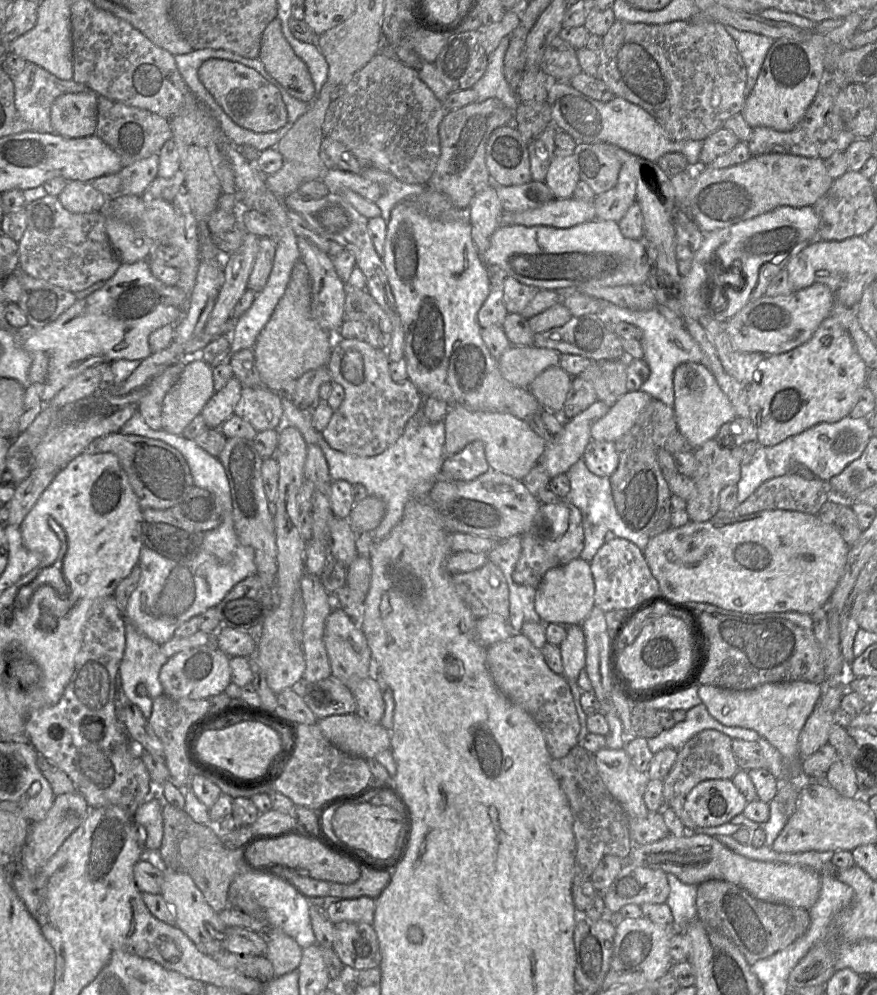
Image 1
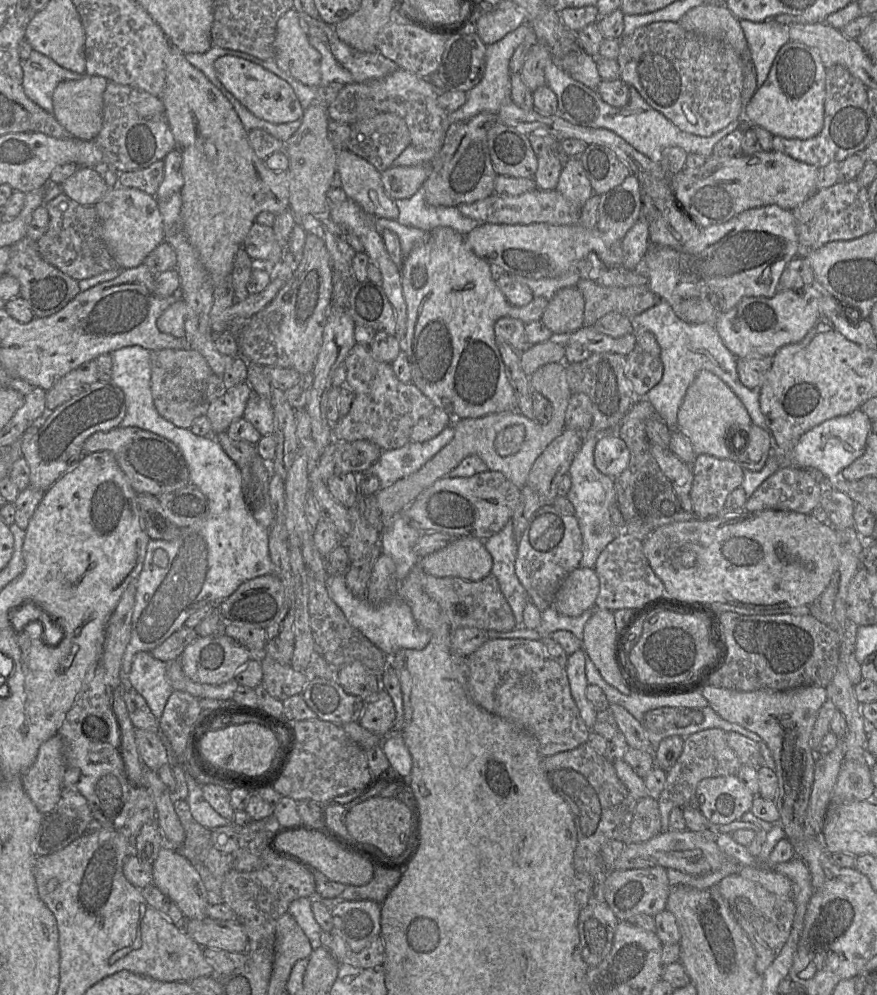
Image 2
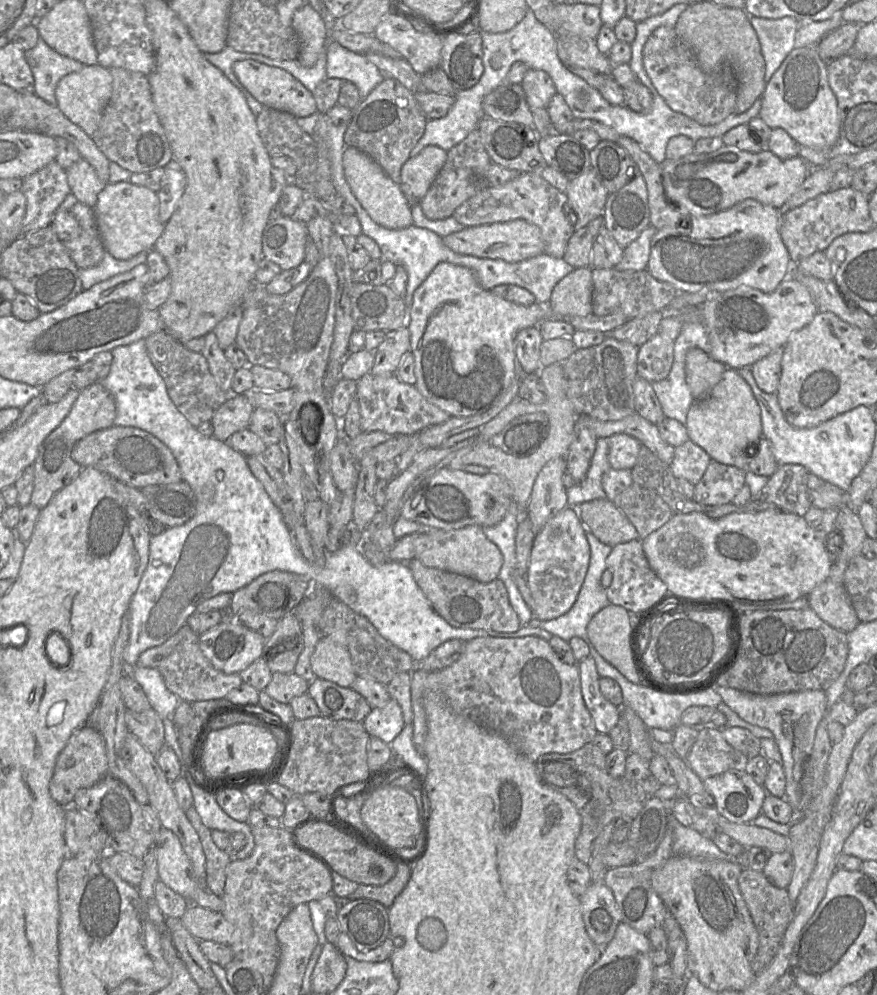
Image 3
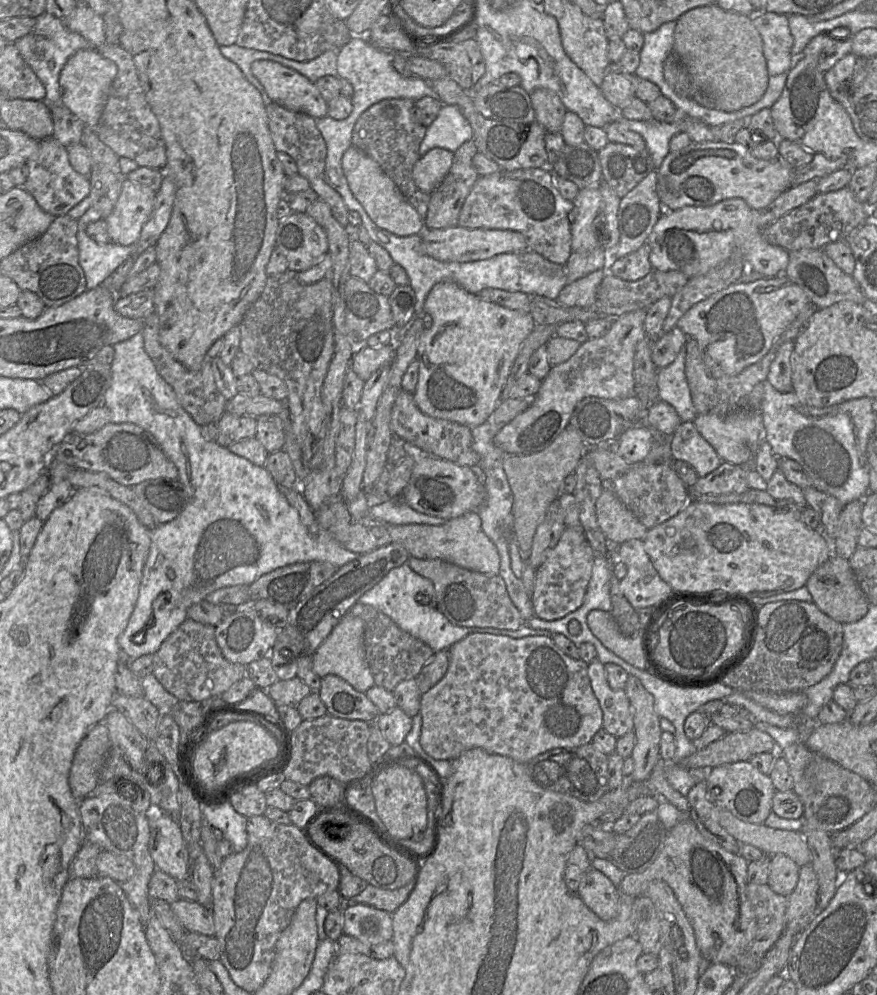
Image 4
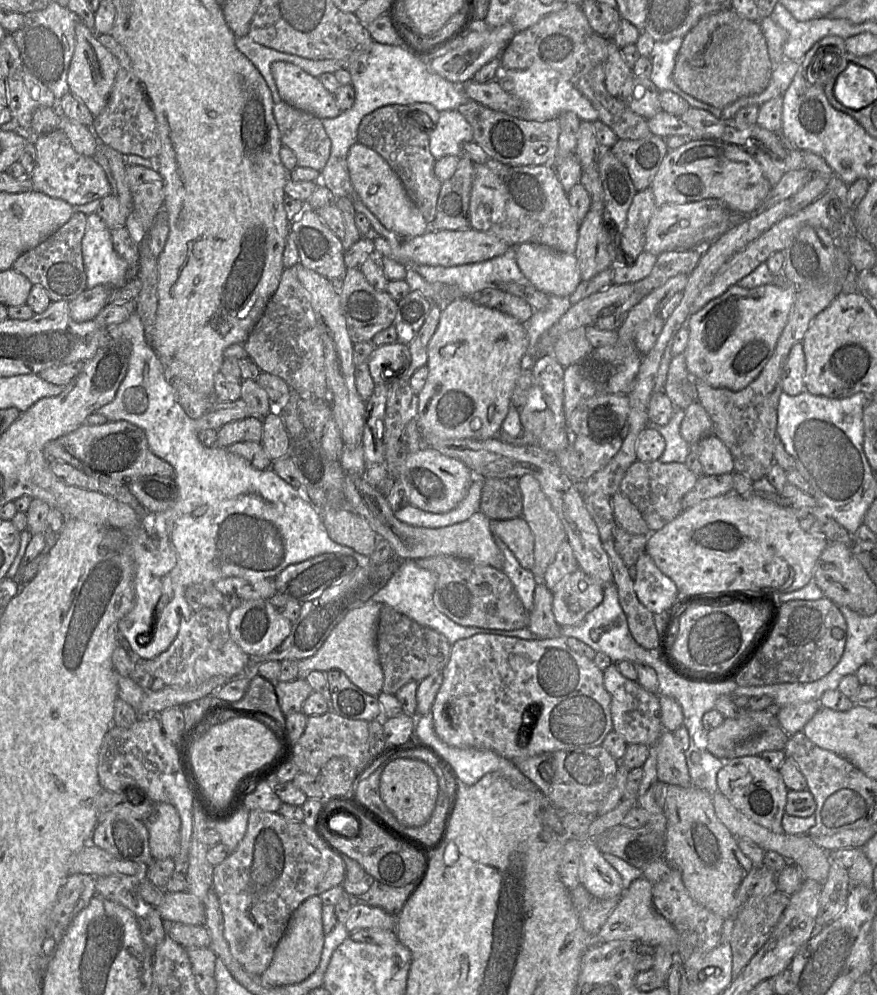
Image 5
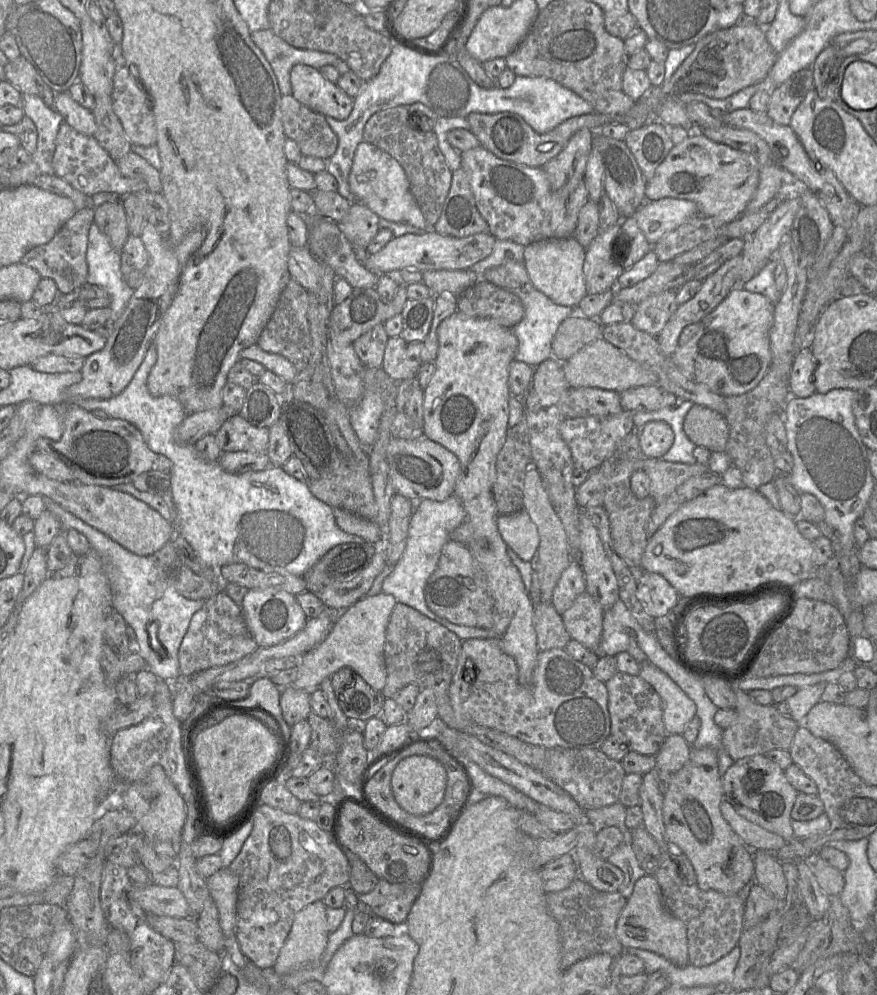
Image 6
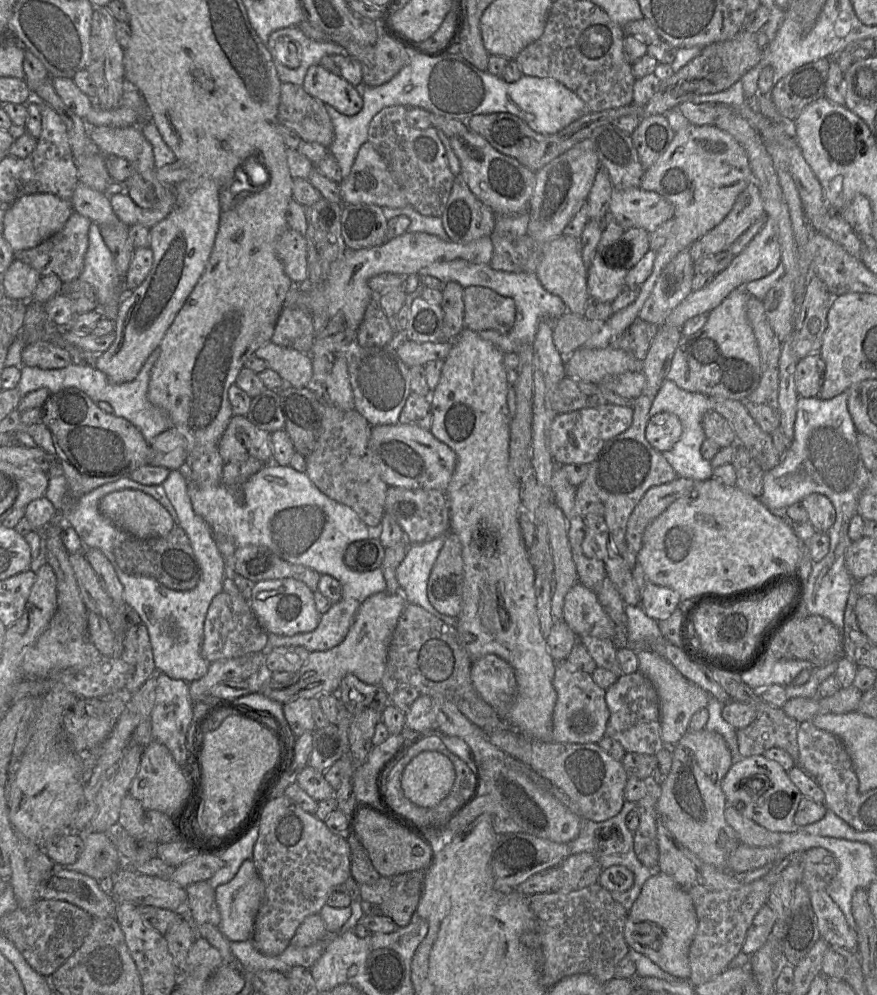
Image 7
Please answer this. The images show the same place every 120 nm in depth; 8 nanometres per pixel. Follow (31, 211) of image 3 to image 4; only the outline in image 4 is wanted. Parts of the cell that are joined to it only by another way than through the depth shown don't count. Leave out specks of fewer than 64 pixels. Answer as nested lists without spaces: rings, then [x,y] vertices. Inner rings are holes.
[[[53,137],[39,141],[37,152],[28,160],[29,174],[22,187],[29,192],[45,212],[60,217],[89,196],[90,177],[73,169],[69,162],[68,149]]]

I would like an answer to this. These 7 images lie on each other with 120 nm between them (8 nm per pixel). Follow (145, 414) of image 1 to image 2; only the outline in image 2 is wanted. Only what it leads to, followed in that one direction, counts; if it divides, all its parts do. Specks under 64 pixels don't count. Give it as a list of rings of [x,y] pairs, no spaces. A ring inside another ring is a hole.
[[[162,349],[151,351],[151,394],[157,412],[164,419],[170,421],[179,428],[189,429],[193,421],[206,414],[208,403],[206,388],[208,378],[212,374],[206,359],[196,350]]]

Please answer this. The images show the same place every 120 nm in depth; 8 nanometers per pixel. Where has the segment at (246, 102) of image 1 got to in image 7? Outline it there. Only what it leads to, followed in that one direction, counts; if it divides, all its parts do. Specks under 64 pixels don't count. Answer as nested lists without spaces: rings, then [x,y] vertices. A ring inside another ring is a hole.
[[[320,65],[308,68],[302,87],[309,95],[346,116],[354,116],[363,107],[361,87],[353,86],[340,74]]]

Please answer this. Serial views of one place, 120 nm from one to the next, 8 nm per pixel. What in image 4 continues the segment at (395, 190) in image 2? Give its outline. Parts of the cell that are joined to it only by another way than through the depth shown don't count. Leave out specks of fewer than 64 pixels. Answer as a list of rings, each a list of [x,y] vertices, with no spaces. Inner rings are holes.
[[[432,148],[421,156],[412,170],[416,186],[431,194],[443,181],[453,163],[454,154],[443,148]]]

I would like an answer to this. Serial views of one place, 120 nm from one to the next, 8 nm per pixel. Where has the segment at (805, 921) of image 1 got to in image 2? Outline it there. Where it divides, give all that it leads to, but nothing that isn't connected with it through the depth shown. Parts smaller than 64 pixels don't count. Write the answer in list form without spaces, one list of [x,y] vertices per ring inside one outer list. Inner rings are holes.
[[[738,874],[727,875],[715,886],[726,900],[737,923],[756,954],[755,969],[762,975],[786,944],[792,929],[796,904],[792,896],[781,896]]]

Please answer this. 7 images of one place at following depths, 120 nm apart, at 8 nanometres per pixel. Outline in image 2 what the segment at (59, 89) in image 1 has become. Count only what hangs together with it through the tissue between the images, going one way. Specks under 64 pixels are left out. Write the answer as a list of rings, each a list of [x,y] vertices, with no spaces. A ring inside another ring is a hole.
[[[33,51],[31,56],[21,62],[23,79],[21,85],[25,94],[48,113],[53,114],[53,93],[59,83],[79,80],[79,74],[58,65],[48,56]]]

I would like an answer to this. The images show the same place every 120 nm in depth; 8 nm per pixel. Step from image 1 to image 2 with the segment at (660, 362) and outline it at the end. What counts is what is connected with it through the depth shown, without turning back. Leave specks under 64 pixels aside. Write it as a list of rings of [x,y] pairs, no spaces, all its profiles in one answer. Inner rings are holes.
[[[666,301],[631,318],[637,329],[651,332],[660,346],[663,362],[663,376],[645,397],[653,404],[657,414],[666,422],[670,431],[676,430],[678,412],[685,393],[701,370],[709,370],[720,377],[739,397],[746,407],[752,422],[763,426],[763,413],[760,409],[759,395],[754,388],[744,385],[737,371],[737,357],[727,348],[712,323],[691,324],[680,319]]]

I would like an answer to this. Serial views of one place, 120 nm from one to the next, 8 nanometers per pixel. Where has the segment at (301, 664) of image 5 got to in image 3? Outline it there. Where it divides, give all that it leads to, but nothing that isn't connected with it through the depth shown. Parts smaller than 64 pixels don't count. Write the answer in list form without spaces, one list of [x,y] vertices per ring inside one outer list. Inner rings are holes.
[[[321,637],[312,656],[316,677],[332,681],[342,687],[352,687],[358,674],[346,647],[330,638]]]

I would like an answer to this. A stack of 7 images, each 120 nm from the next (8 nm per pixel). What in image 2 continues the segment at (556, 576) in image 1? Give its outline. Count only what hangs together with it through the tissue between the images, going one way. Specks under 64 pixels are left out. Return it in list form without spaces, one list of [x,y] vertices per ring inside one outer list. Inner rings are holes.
[[[578,567],[562,582],[552,606],[564,616],[577,617],[595,606],[599,579],[593,568]]]

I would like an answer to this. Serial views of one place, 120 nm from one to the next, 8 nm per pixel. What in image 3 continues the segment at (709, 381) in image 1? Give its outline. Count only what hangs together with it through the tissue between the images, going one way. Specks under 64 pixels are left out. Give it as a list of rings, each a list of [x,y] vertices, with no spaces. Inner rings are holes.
[[[735,368],[727,369],[721,380],[702,400],[689,408],[685,423],[689,438],[701,446],[712,459],[727,465],[749,470],[749,455],[763,436],[761,409],[751,386]]]

